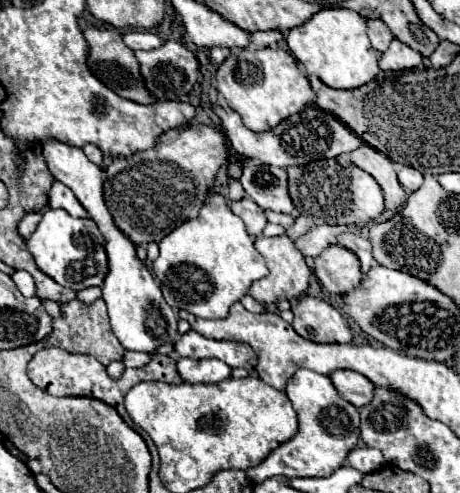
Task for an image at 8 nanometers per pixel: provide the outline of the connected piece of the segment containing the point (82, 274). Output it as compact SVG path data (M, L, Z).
M46 209L40 225L28 239L28 251L38 269L50 275L56 283L74 291L82 291L92 285L100 287L104 283L104 277L108 275L108 255L104 245L104 235L90 217L76 219L64 209Z

